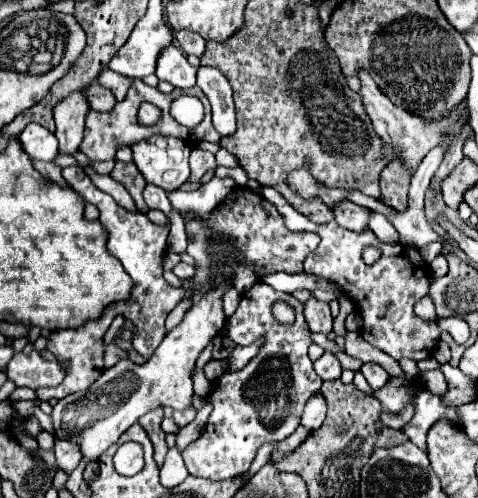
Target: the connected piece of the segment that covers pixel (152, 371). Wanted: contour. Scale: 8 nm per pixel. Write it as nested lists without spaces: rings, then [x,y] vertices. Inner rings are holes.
[[[221,284],[211,292],[199,296],[187,310],[179,326],[175,326],[163,342],[157,346],[153,356],[145,364],[135,364],[122,359],[109,369],[104,369],[95,384],[85,392],[65,396],[53,406],[55,436],[61,440],[85,440],[81,454],[85,460],[97,458],[97,440],[117,440],[133,422],[157,406],[171,406],[175,410],[193,408],[193,382],[191,370],[195,368],[199,352],[207,342],[217,336],[225,324],[221,296],[231,284]]]

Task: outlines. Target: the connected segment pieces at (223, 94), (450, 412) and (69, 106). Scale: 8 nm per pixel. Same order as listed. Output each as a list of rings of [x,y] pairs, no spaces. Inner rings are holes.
[[[201,66],[197,72],[197,86],[209,98],[213,108],[213,126],[219,134],[233,134],[235,132],[235,108],[231,98],[231,86],[227,78],[209,66]]]
[[[413,380],[413,384],[415,384],[415,390],[413,390],[411,404],[415,406],[415,414],[401,430],[403,430],[403,434],[409,436],[409,440],[413,444],[417,444],[423,452],[427,452],[425,436],[427,436],[429,428],[437,420],[449,420],[451,424],[461,428],[461,416],[457,412],[457,406],[445,404],[445,400],[441,396],[431,394],[425,386],[421,386],[419,380]]]
[[[73,92],[63,102],[59,102],[53,110],[55,114],[55,136],[59,140],[59,152],[73,156],[83,140],[85,116],[89,112],[89,104],[85,100],[85,92]]]

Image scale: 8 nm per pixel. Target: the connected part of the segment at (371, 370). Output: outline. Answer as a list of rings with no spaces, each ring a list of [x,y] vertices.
[[[364,363],[360,371],[375,391],[382,388],[389,379],[389,374],[375,363]]]

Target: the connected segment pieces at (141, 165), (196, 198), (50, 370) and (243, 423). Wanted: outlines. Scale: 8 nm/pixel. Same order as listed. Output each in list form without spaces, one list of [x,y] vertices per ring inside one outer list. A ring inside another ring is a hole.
[[[153,136],[131,146],[133,162],[149,184],[175,190],[189,178],[189,144],[177,138]]]
[[[214,176],[197,190],[175,190],[167,192],[167,196],[171,206],[183,218],[187,218],[187,212],[189,212],[189,218],[206,217],[211,210],[215,209],[215,206],[221,204],[230,195],[235,187],[237,184],[232,178]]]
[[[33,350],[29,354],[19,352],[11,358],[11,362],[7,364],[7,378],[15,386],[27,386],[37,390],[59,386],[65,374],[59,364],[45,360],[39,350]]]
[[[255,282],[251,290],[243,292],[243,298],[239,302],[237,312],[227,320],[225,330],[223,330],[225,338],[235,342],[235,344],[253,344],[255,340],[263,340],[257,356],[253,356],[249,360],[249,364],[241,370],[235,372],[235,376],[221,376],[219,378],[219,388],[215,388],[213,394],[213,430],[217,430],[219,434],[223,430],[229,430],[229,434],[237,434],[239,440],[195,440],[191,442],[185,450],[183,450],[183,460],[185,466],[189,470],[189,474],[193,476],[203,476],[203,478],[211,478],[211,480],[223,480],[229,476],[237,476],[247,472],[247,468],[251,466],[255,452],[259,450],[259,446],[263,442],[271,442],[271,440],[285,440],[287,436],[291,436],[295,432],[295,428],[299,426],[301,414],[303,414],[303,406],[307,402],[307,398],[311,398],[319,388],[321,388],[321,378],[315,374],[313,370],[313,362],[307,356],[307,348],[313,344],[311,340],[311,332],[305,324],[305,316],[303,316],[303,304],[299,300],[295,300],[291,294],[285,292],[277,292],[273,290],[269,284],[265,282]],[[277,300],[285,300],[289,302],[297,312],[299,312],[299,320],[295,320],[293,326],[281,326],[279,322],[273,320],[271,316],[271,306]]]

